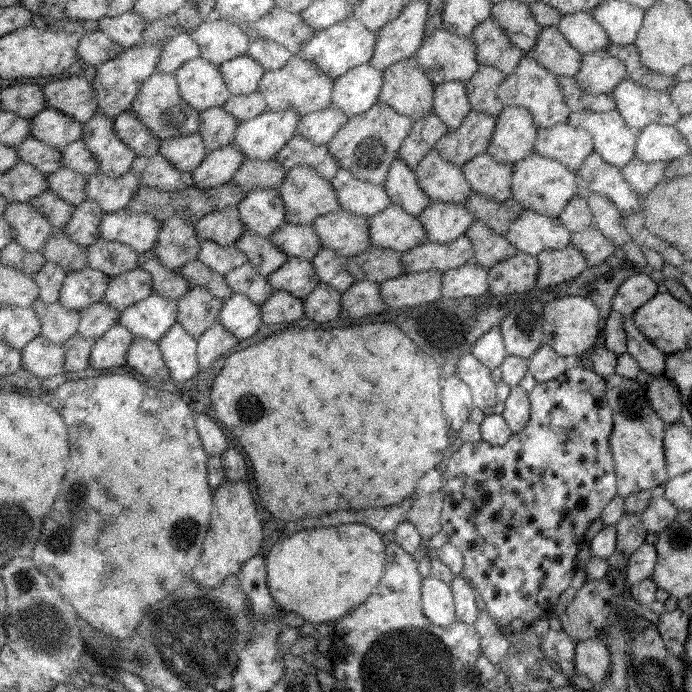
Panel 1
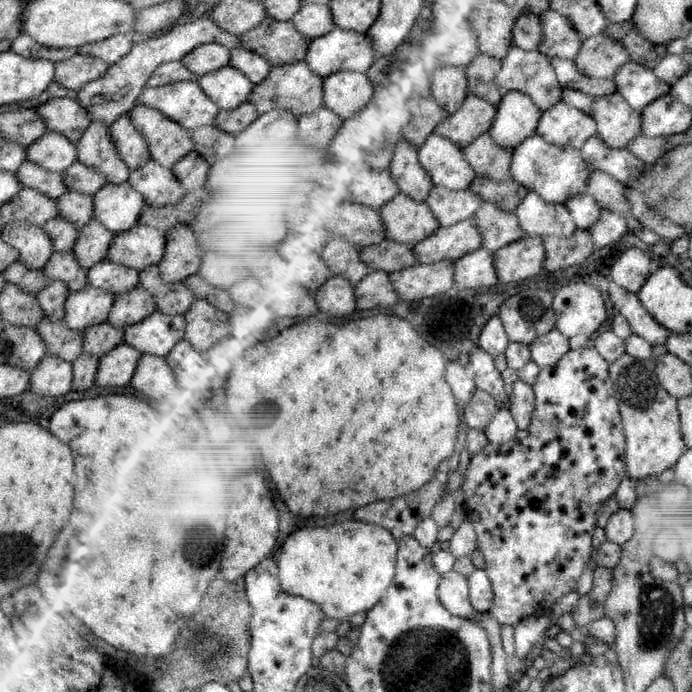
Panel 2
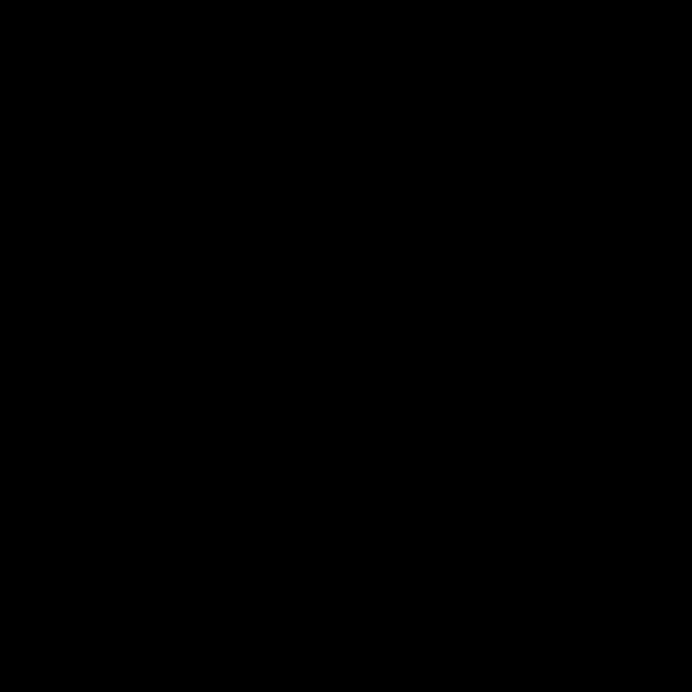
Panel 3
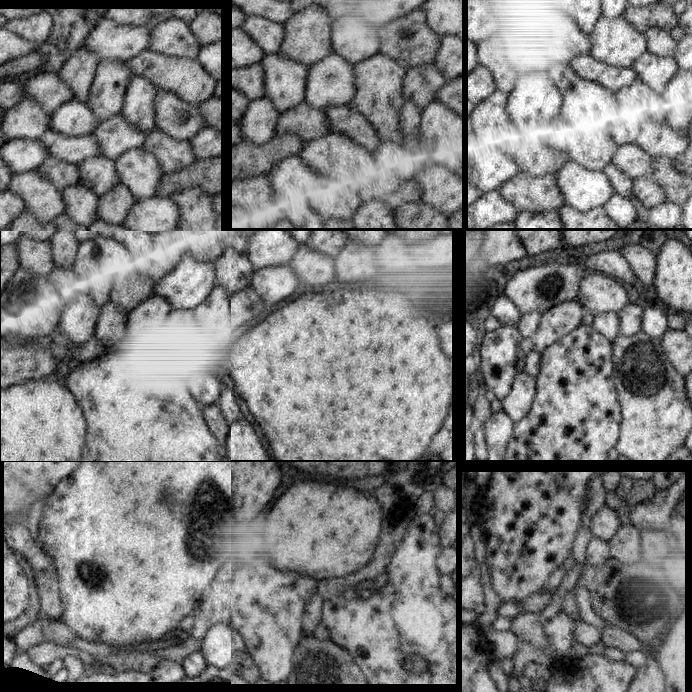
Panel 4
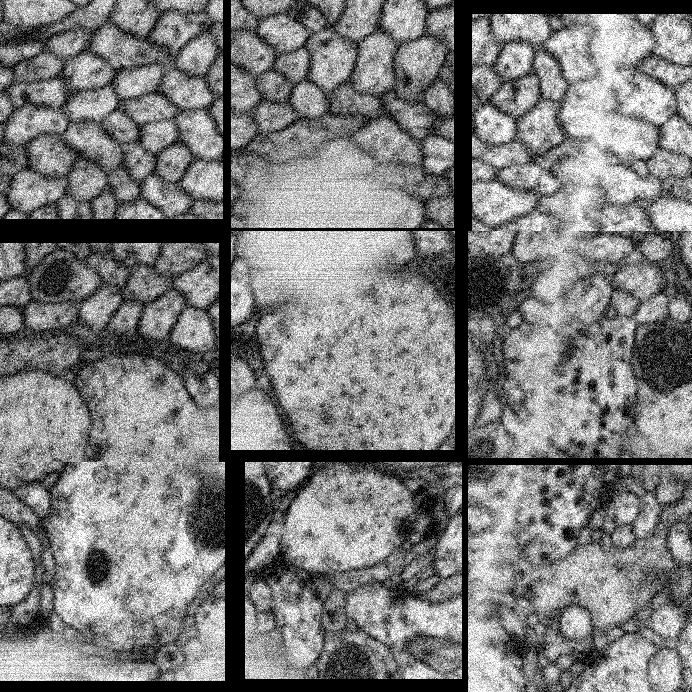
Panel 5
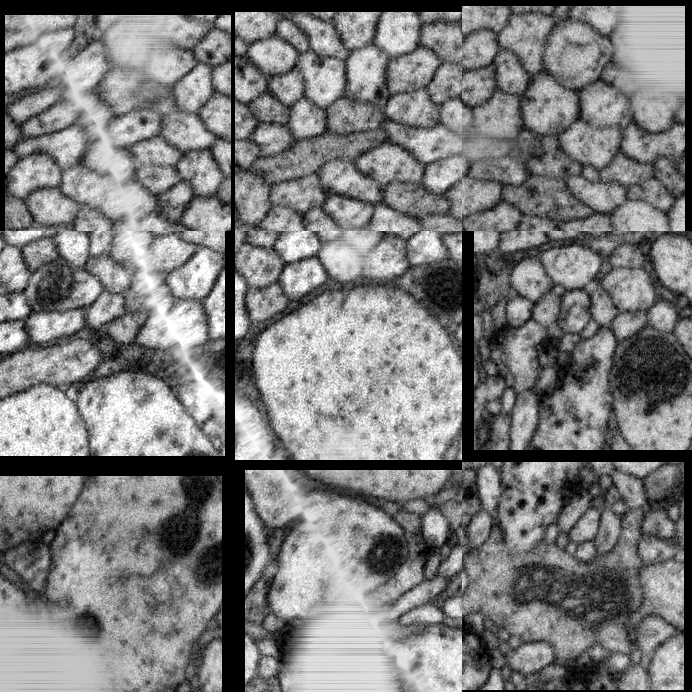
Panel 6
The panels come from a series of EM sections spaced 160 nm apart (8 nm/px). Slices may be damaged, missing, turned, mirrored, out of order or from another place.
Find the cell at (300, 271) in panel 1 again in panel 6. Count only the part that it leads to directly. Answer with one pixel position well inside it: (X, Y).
(360, 233)

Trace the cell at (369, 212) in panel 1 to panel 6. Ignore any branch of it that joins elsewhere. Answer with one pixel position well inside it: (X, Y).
(440, 177)

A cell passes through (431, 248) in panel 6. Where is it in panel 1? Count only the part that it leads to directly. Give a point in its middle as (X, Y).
(362, 300)

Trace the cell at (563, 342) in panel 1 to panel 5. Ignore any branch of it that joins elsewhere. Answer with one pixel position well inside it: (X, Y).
(638, 278)

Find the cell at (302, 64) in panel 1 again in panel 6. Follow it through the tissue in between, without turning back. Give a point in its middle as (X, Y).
(356, 20)

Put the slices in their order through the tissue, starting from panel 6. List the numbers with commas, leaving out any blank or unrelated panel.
6, 5, 4, 2, 1

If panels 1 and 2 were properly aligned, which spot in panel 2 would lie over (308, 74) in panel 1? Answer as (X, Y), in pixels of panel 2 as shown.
(287, 92)

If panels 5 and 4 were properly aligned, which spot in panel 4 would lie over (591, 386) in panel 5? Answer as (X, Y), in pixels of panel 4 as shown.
(572, 399)

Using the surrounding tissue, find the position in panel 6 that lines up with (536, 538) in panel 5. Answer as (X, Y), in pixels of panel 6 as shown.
(503, 558)

